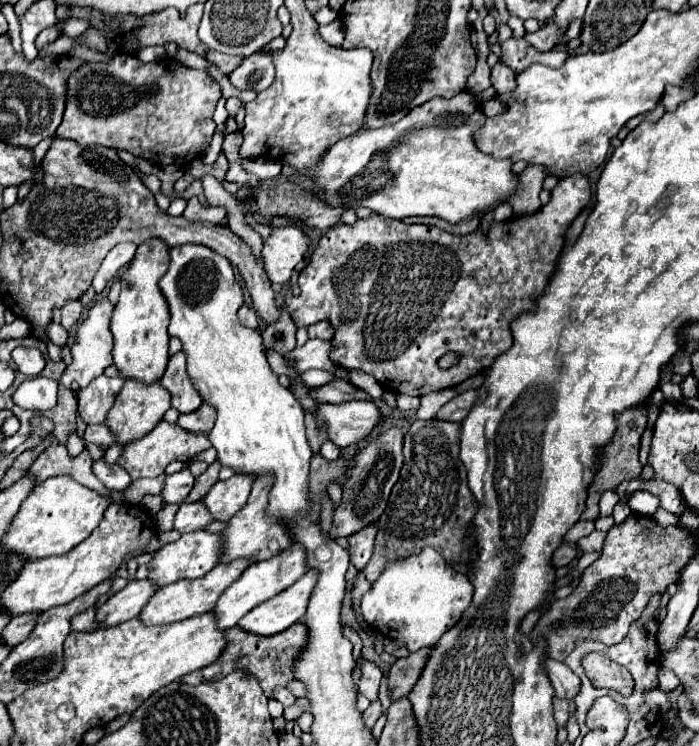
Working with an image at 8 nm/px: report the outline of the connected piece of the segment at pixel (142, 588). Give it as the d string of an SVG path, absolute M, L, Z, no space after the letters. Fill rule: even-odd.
M131 579L125 589L113 595L97 611L97 625L117 625L121 621L137 617L157 589L159 585L151 579Z

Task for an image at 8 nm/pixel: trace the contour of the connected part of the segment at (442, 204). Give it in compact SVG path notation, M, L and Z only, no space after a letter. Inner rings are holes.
M461 91L451 99L433 97L427 103L413 107L413 111L409 111L395 125L373 131L359 131L347 139L341 139L323 155L317 171L309 169L301 173L303 177L289 179L311 191L315 191L311 179L317 179L315 195L333 207L369 207L375 213L391 219L429 215L457 225L493 205L505 203L511 195L515 195L519 185L519 173L513 173L511 159L493 159L493 155L485 155L475 143L473 133L479 131L481 123L485 123L485 117L487 115L481 111L481 105L477 105L469 91Z

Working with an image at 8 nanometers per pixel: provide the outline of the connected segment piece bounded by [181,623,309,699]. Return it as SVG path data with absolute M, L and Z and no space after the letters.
M295 623L293 627L285 629L281 635L261 637L261 635L249 635L249 631L241 631L241 627L235 625L225 631L225 637L229 643L227 643L225 651L221 653L221 657L213 665L185 675L181 681L187 685L199 685L209 679L223 679L225 675L229 675L235 669L247 669L249 673L257 675L257 679L265 691L265 697L273 699L273 693L277 687L287 687L287 683L291 683L295 679L293 663L299 659L301 651L305 649L305 645L309 641L309 629L305 627L305 623Z

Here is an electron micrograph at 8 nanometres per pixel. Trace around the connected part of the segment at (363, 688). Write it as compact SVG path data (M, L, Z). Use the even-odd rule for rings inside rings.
M365 661L365 665L363 665L363 677L359 681L359 691L369 701L377 701L381 679L383 679L383 673L379 671L379 667L375 663L371 663L371 661Z

